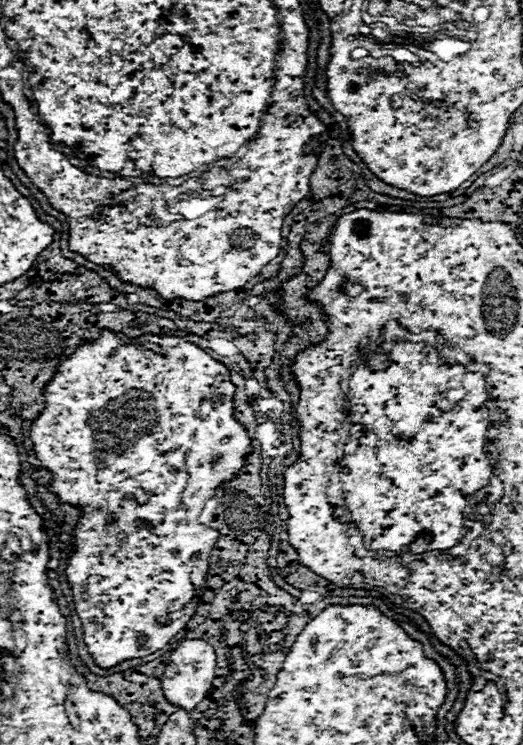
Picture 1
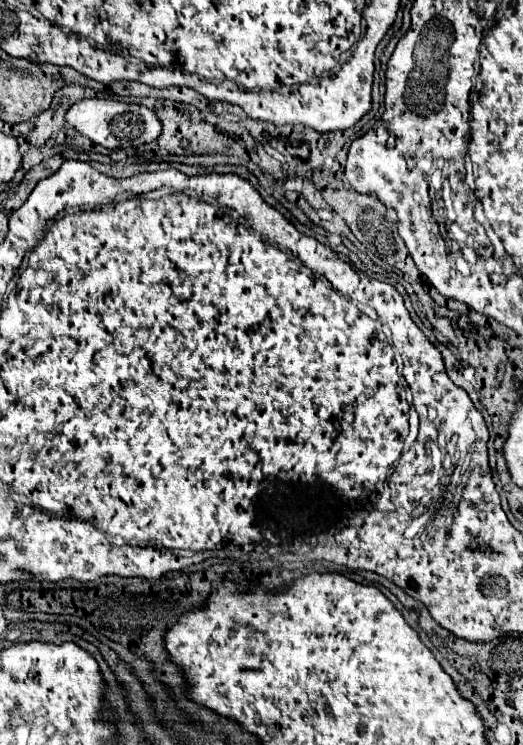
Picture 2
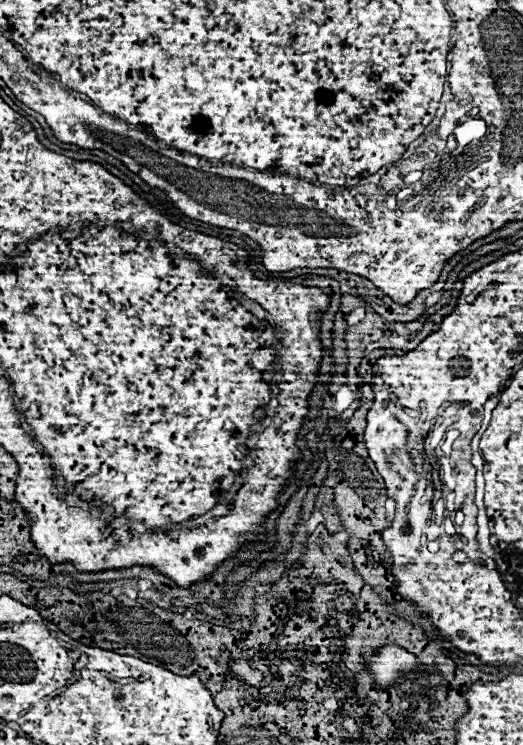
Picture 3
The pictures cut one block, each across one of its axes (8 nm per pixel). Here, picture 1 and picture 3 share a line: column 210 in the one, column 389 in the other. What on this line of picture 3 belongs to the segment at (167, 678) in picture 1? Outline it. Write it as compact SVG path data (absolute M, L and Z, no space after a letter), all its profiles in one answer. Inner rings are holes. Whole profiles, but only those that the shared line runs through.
M384 646L378 650L378 654L366 662L366 666L372 670L372 676L378 684L378 688L390 688L398 682L400 674L420 668L414 654L402 650L400 646Z

